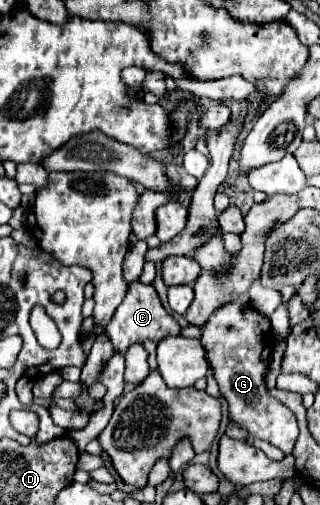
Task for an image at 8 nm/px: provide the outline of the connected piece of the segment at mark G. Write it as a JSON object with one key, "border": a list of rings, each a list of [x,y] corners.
{"border":[[[232,301],[232,305],[216,309],[216,313],[204,325],[202,345],[208,351],[220,395],[228,401],[230,421],[246,429],[250,435],[248,439],[264,439],[282,449],[286,455],[292,453],[298,437],[296,417],[284,403],[270,395],[264,381],[274,347],[270,321],[252,307],[242,305],[242,301]]]}

